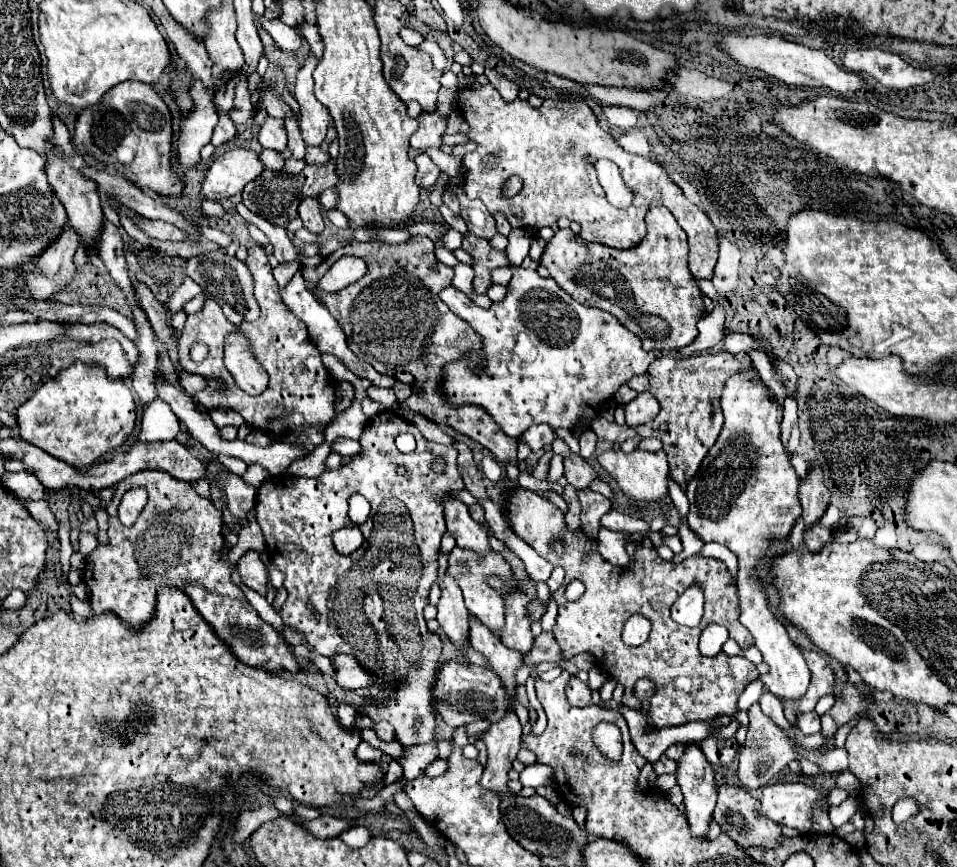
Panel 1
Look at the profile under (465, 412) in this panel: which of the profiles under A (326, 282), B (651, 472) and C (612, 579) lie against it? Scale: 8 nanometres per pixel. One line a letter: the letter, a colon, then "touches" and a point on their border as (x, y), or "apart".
A: touches (346, 285)
B: apart
C: touches (506, 505)

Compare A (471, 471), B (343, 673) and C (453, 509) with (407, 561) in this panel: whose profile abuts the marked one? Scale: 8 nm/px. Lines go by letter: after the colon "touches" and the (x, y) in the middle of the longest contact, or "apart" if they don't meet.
A: touches (457, 466)
B: touches (353, 657)
C: touches (443, 511)

